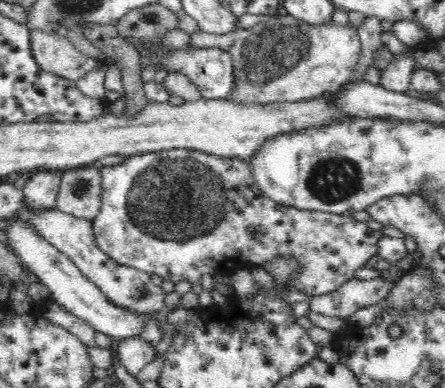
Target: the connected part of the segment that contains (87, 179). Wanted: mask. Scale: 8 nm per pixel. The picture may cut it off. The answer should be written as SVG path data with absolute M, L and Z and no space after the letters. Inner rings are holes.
M98 164L69 168L61 174L56 208L65 214L94 221L102 205L102 169Z

